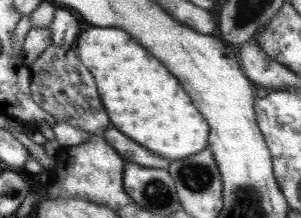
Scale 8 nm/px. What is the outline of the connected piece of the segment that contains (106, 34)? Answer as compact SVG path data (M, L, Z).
M88 28L75 40L73 48L82 66L90 70L110 124L146 150L166 158L180 160L207 146L209 126L196 112L186 92L164 66L144 48L116 28Z

